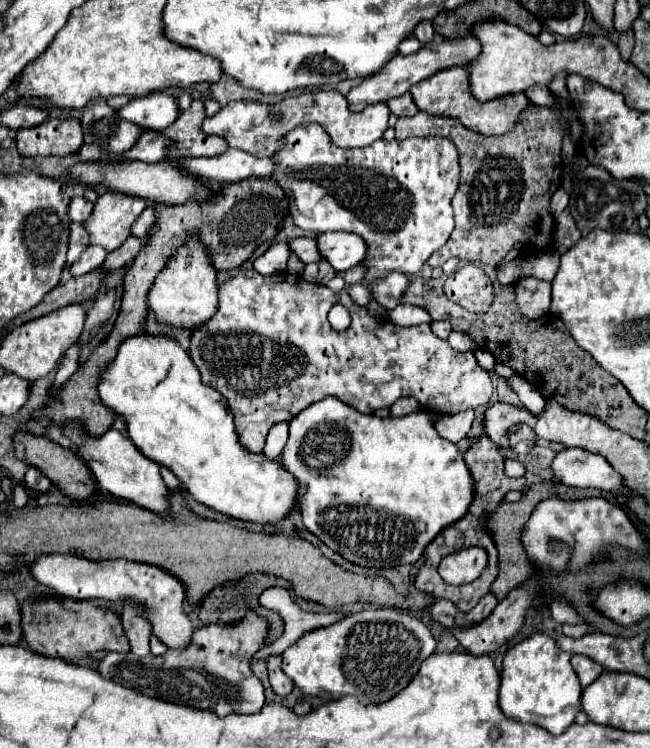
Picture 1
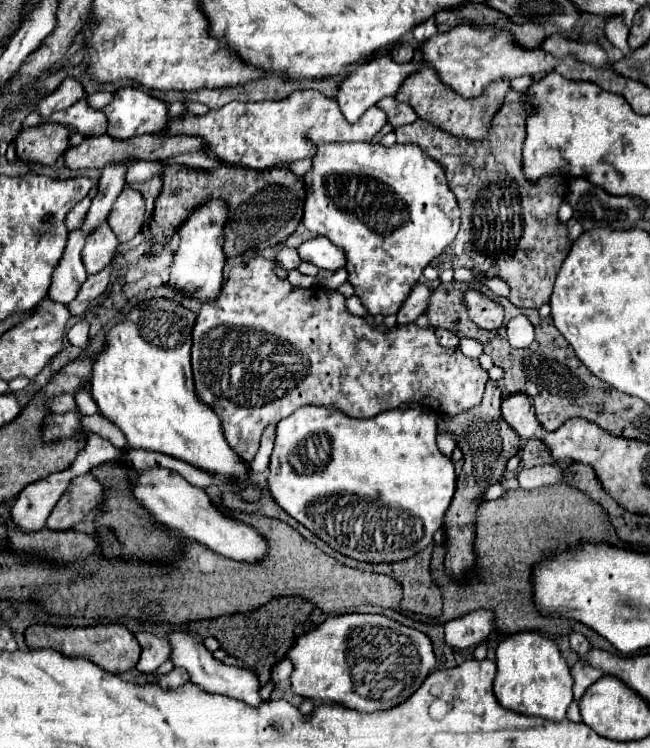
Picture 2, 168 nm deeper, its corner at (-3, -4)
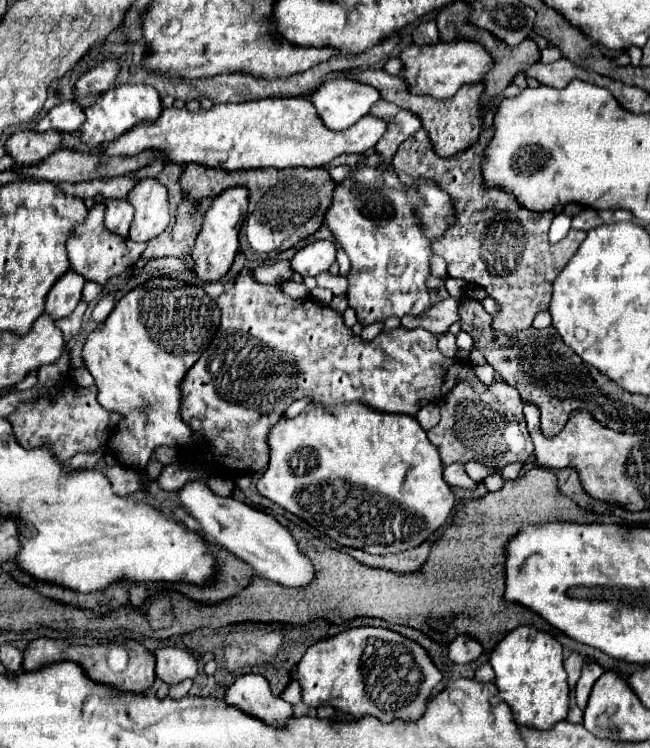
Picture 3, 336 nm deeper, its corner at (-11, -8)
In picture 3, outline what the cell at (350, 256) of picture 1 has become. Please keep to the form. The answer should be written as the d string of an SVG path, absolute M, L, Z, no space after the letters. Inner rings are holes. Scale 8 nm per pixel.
M334 241L308 243L292 257L292 267L304 277L316 277L336 263L336 251Z

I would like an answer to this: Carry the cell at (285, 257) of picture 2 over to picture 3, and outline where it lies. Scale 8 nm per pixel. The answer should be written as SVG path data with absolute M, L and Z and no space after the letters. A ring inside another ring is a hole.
M278 259L272 263L264 263L254 269L254 277L260 283L270 283L270 285L280 285L282 281L290 279L292 273L292 263L290 259Z

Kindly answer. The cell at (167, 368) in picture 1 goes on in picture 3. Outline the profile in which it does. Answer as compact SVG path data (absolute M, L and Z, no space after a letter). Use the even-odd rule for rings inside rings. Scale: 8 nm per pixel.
M150 279L144 285L138 285L128 295L124 295L108 319L88 335L84 345L84 365L94 377L94 385L98 387L98 401L104 409L116 411L122 415L110 437L110 447L116 453L118 461L132 469L144 469L152 451L160 445L166 447L188 447L200 437L184 425L180 417L180 381L184 373L200 359L202 351L210 345L212 335L220 325L220 311L216 301L212 301L200 287L186 285L174 279Z

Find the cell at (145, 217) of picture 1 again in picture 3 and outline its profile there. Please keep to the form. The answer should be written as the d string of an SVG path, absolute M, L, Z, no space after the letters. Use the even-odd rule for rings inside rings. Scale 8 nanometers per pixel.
M96 203L94 207L90 207L84 221L80 221L80 225L72 229L72 235L66 241L71 268L84 275L88 281L96 281L100 285L106 285L108 279L130 269L146 249L146 243L134 243L130 239L122 239L118 235L108 233L104 227L104 211L106 211L104 203Z

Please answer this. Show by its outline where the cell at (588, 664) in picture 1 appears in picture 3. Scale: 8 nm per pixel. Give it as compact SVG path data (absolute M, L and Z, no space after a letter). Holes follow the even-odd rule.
M588 661L588 663L584 665L582 675L580 675L578 683L576 683L576 691L574 691L576 703L578 703L580 709L586 707L588 697L590 697L590 691L592 691L592 687L594 687L594 683L600 679L602 673L604 673L604 669L602 669L596 661Z

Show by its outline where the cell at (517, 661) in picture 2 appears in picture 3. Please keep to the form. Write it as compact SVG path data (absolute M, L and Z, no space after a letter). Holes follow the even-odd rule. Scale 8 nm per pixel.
M516 627L512 633L508 633L492 651L490 665L496 673L496 687L500 701L508 703L514 715L514 721L524 727L532 729L550 729L554 723L564 721L570 711L570 689L568 689L568 677L562 663L562 645L548 633L538 631L536 627Z

